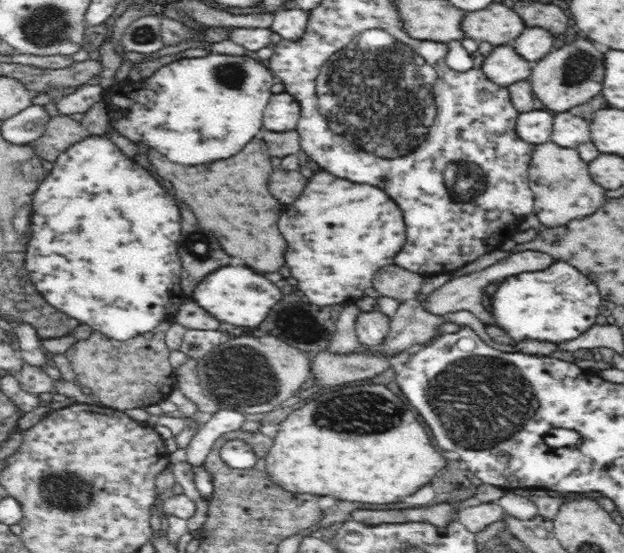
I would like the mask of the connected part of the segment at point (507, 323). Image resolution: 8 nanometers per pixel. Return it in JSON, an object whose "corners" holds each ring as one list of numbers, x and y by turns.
{"corners":[[555,260,542,272,524,272,499,283,490,298,496,324,504,328,516,342,524,338,546,342,568,342,586,332,596,322,603,301,597,284,585,273,563,260]]}

